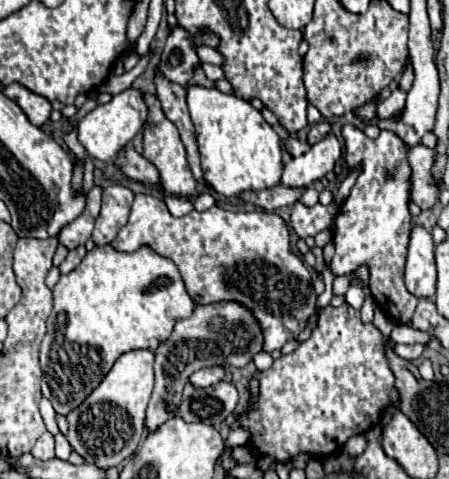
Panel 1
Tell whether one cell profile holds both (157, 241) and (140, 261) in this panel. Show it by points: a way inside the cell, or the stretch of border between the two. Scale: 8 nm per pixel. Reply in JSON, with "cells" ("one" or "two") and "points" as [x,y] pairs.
{"cells":"two","points":[[110,244],[117,252],[129,254],[148,246],[148,249],[153,250],[159,256],[172,260],[177,265],[183,277],[185,288],[196,305]]}

